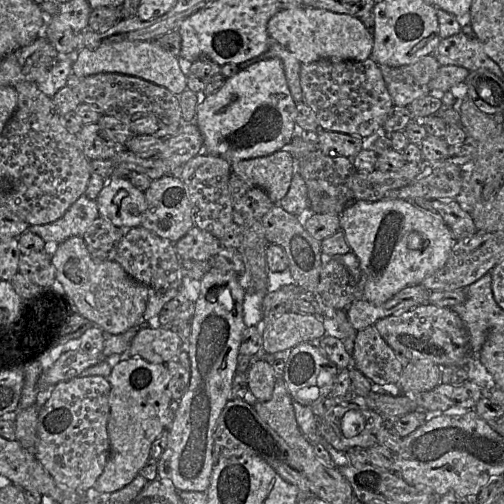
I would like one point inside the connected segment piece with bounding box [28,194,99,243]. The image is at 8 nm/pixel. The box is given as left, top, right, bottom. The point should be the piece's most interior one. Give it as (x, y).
(80, 215)

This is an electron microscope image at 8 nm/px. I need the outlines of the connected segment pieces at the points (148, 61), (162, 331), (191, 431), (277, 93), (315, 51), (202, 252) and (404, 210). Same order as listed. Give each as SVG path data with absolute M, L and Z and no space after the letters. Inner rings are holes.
M119 40L95 48L84 47L79 50L73 64L72 74L76 77L85 77L98 73L120 73L136 76L164 87L177 96L188 89L188 76L183 72L179 58L164 50L155 40Z
M172 327L143 328L131 341L127 356L139 356L155 364L167 364L182 351L182 339Z
M211 268L200 281L182 277L175 298L179 303L189 300L195 304L188 339L190 383L169 430L167 447L158 460L158 479L168 480L177 491L207 492L210 486L215 466L214 433L230 400L240 355L239 346L246 329L243 320L245 290L238 278L237 273L217 268Z
M280 59L258 61L226 78L223 86L205 97L198 105L195 124L199 128L207 154L220 157L229 163L268 156L282 150L301 130L295 123L296 103L288 88L284 66Z
M304 5L280 9L268 21L267 31L274 41L292 52L301 64L320 60L364 61L370 58L373 48L372 33L360 18Z
M192 227L174 243L180 260L208 261L220 248L219 240L197 227Z
M402 199L352 201L340 214L340 230L359 261L363 298L381 304L403 288L419 285L445 265L456 240L436 213Z

